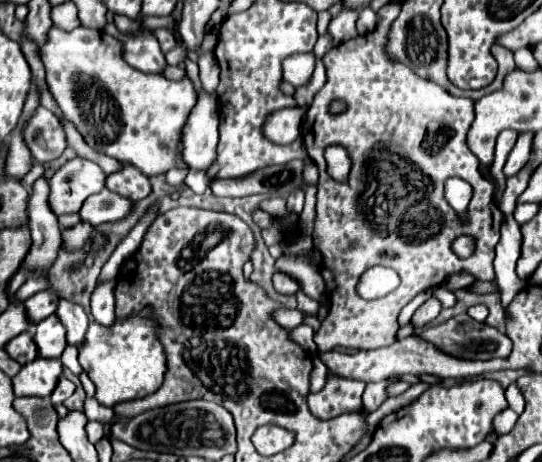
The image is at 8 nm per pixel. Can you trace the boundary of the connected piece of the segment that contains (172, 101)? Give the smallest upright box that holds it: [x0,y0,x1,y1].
[42,26,196,176]

